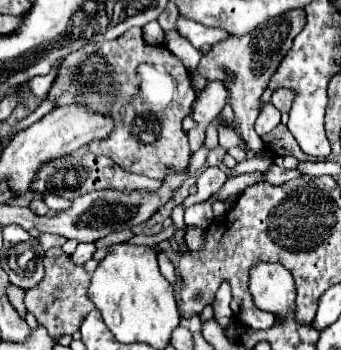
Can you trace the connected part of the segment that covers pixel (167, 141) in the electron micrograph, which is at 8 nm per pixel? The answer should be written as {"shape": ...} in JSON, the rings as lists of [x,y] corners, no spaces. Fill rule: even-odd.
{"shape":[[[128,29],[122,37],[114,41],[88,41],[82,51],[66,55],[58,67],[56,79],[48,93],[48,99],[56,101],[56,107],[82,103],[90,111],[108,113],[114,119],[112,135],[100,141],[92,141],[86,147],[80,147],[72,153],[74,159],[80,159],[84,153],[106,155],[124,171],[146,175],[152,179],[164,179],[166,173],[184,171],[188,165],[188,137],[182,129],[182,119],[190,113],[190,107],[196,99],[190,75],[180,59],[162,45],[148,45],[142,39],[142,29]],[[140,63],[162,65],[178,83],[178,95],[174,103],[166,109],[150,111],[138,95],[136,67]]]}

